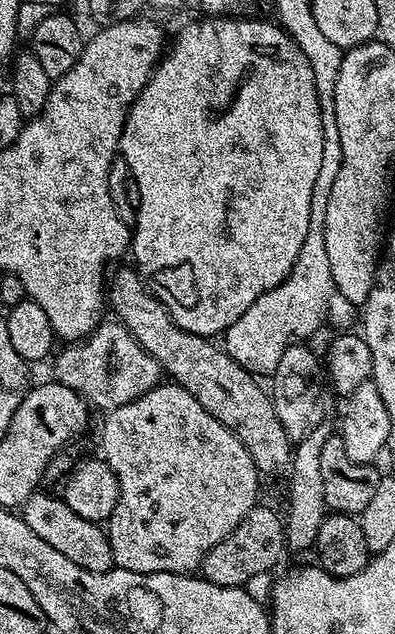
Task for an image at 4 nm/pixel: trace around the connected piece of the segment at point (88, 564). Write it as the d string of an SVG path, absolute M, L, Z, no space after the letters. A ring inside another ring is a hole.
M38 490L25 499L19 512L24 516L27 526L31 526L31 530L35 530L35 534L39 534L39 538L43 538L47 546L55 546L55 550L71 558L75 566L83 566L83 570L92 572L109 572L114 567L106 529L100 523L79 518L79 514L75 514L75 510L71 510L71 506L67 506L64 499Z

